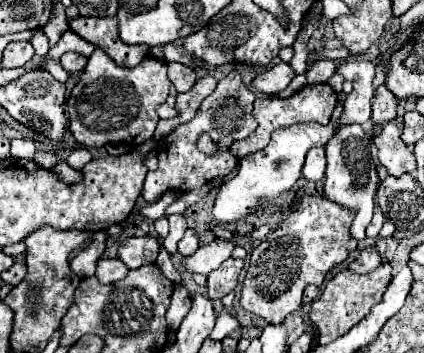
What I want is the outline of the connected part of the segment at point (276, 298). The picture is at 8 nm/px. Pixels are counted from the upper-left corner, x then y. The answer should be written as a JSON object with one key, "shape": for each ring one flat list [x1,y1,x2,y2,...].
{"shape":[[322,195,304,197,298,209,254,249,242,287,242,307,264,317,270,325,282,323,288,313,302,305,304,287,308,283,320,287,326,273,356,249,358,241,350,235,354,217,356,211,348,211]]}

